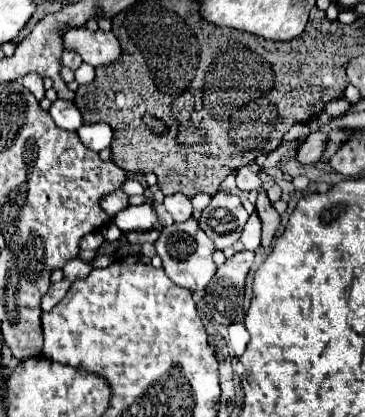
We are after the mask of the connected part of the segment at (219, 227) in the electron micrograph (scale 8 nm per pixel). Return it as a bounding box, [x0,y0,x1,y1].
[200,194,248,250]

